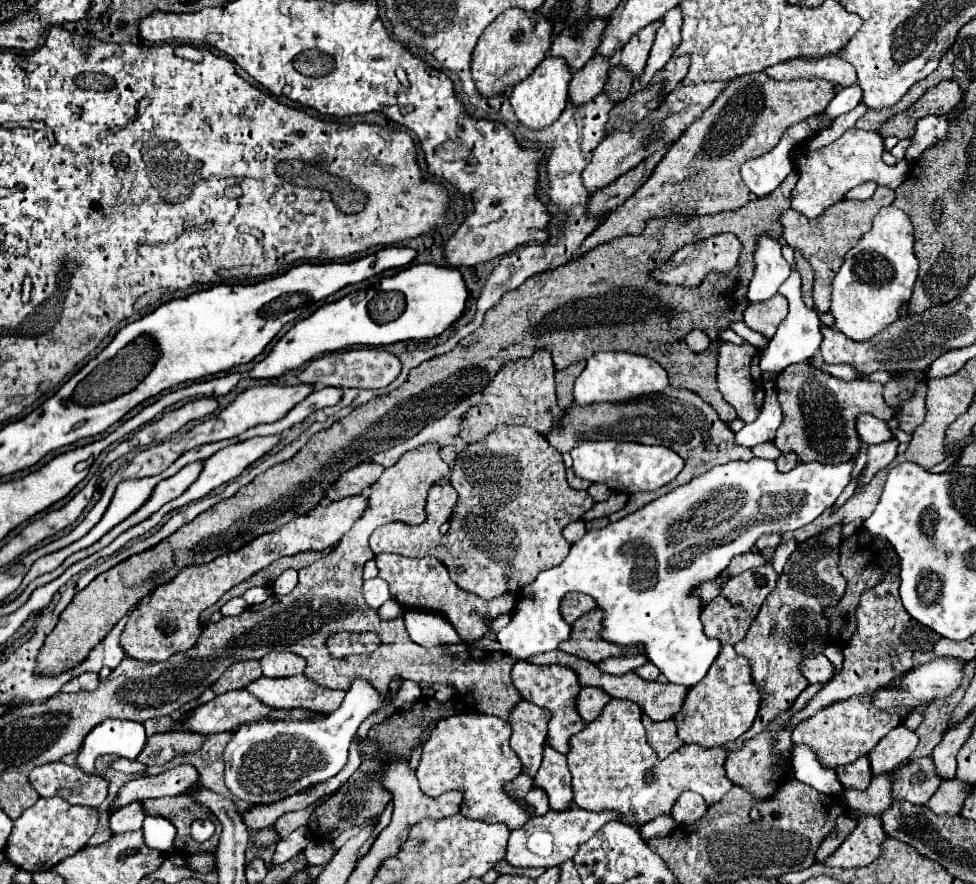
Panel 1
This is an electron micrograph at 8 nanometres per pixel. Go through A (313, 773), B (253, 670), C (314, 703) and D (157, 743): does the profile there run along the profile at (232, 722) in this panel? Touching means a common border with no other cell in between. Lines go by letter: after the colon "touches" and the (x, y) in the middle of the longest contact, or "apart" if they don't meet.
A: touches (249, 723)
B: touches (230, 691)
C: touches (258, 699)
D: touches (192, 731)

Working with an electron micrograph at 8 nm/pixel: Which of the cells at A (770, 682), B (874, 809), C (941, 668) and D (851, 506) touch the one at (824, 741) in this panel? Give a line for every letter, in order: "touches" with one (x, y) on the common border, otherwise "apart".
A: apart
B: apart
C: touches (888, 709)
D: apart

